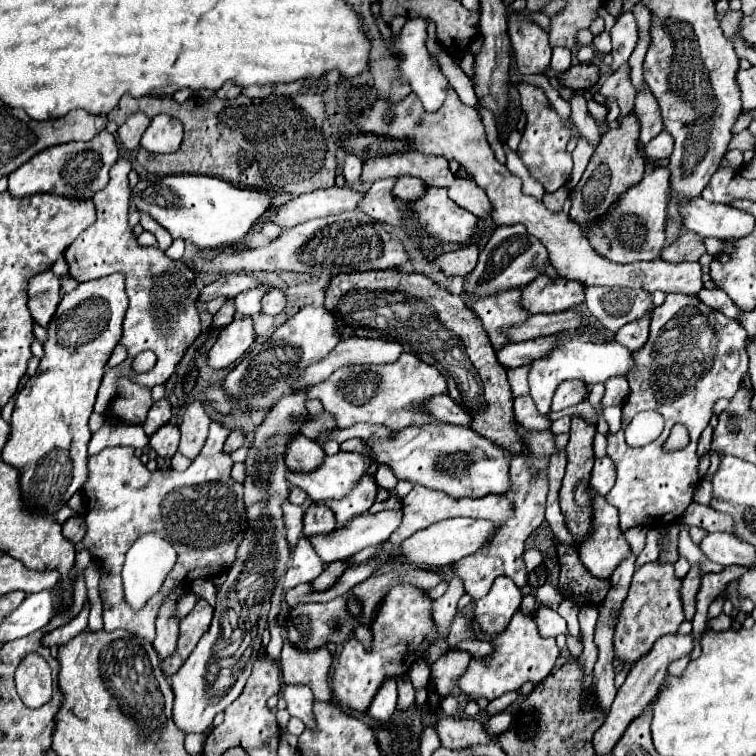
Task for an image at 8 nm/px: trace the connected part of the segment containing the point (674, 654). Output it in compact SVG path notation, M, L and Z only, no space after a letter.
M674 633L674 635L668 635L668 637L660 637L654 645L654 649L642 657L642 661L638 661L632 671L628 673L624 685L618 689L618 695L610 707L610 713L606 717L606 721L602 723L602 727L594 733L594 749L598 753L610 753L612 747L618 743L618 739L622 737L622 733L626 731L626 727L630 725L630 721L634 717L638 717L642 713L642 709L658 695L664 679L666 679L666 671L668 671L668 665L680 657L686 657L692 653L692 647L694 647L694 635L688 633L688 635L680 635L680 633Z

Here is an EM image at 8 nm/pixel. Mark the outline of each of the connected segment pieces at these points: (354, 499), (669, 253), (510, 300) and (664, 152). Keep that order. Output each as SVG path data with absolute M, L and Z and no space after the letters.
M366 473L360 479L360 483L352 489L352 493L348 493L340 501L330 499L330 501L326 501L326 505L334 511L334 515L340 523L346 523L352 517L358 517L358 515L366 513L372 507L374 497L376 497L376 481L374 481L374 477L370 477Z
M684 231L676 243L666 245L662 249L662 259L672 261L672 263L698 261L704 253L706 253L706 247L704 247L702 237L698 237L698 233L694 231Z
M520 287L502 291L502 293L494 293L490 297L472 299L470 309L484 323L484 329L496 351L502 349L502 345L512 343L506 337L504 329L514 327L514 325L526 321L526 317L530 317L530 311L522 309L522 289Z
M662 131L662 133L660 133L658 137L654 137L648 145L644 145L642 155L644 155L644 157L652 157L654 161L658 161L658 159L668 159L670 153L672 153L672 147L674 147L674 139L672 139L666 131Z

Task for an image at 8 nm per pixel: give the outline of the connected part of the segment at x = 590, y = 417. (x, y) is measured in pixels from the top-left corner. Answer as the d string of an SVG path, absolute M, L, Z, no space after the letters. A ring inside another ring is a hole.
M584 400L575 406L566 408L559 412L551 411L549 416L551 421L555 421L564 416L579 416L593 424L597 424L598 422L598 414L588 400Z

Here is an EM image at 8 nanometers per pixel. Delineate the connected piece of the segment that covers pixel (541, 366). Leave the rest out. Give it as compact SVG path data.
M564 339L548 357L532 363L528 383L530 397L534 399L538 411L546 415L556 387L566 379L582 379L586 383L606 383L610 377L628 377L634 371L634 355L620 343L592 343L584 339Z

